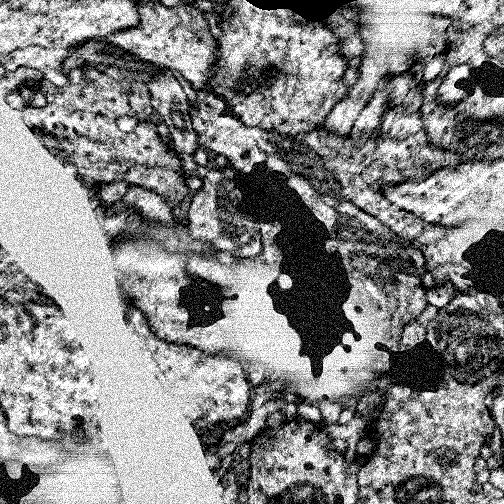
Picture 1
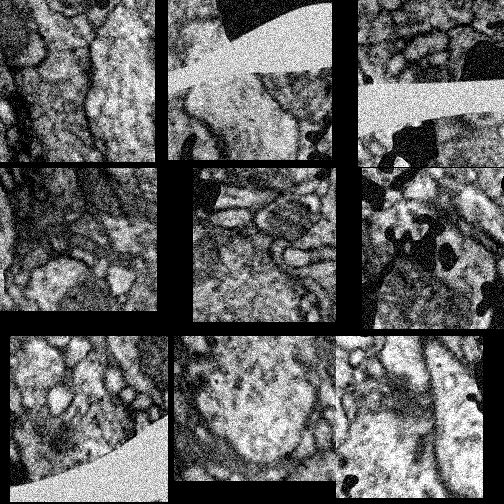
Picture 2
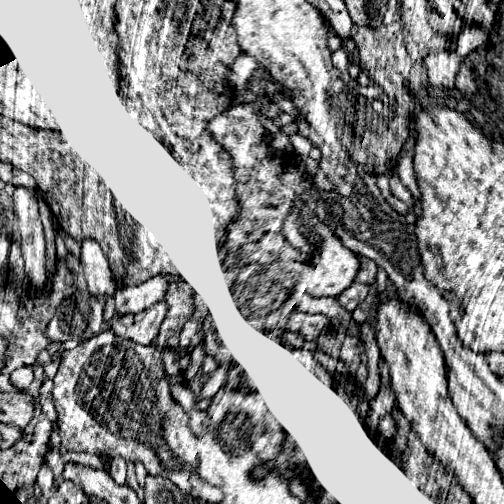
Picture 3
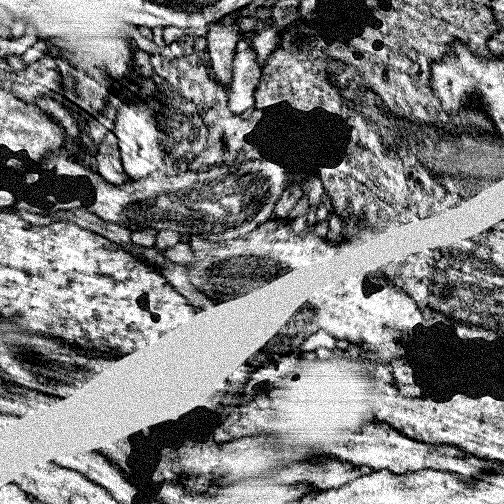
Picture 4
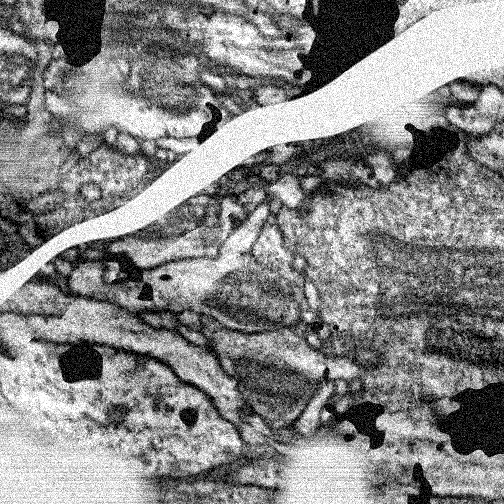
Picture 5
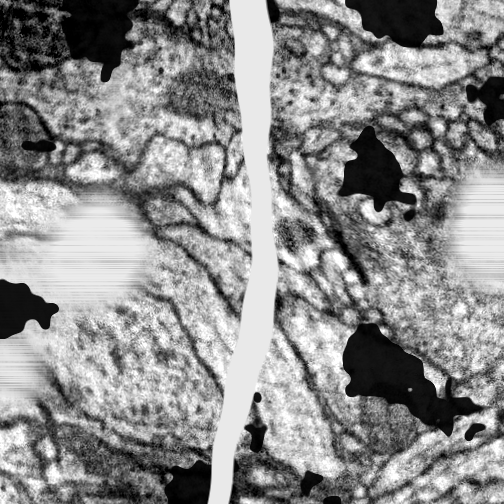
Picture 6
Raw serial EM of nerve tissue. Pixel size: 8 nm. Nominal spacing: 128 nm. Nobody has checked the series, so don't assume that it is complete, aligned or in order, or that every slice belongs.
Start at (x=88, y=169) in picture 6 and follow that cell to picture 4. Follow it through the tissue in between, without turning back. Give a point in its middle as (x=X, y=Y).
(x=110, y=165)

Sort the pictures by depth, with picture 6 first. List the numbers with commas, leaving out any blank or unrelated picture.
6, 5, 4, 3, 2, 1

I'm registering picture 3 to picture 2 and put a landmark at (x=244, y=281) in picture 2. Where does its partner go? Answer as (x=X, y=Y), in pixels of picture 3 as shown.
(x=87, y=217)

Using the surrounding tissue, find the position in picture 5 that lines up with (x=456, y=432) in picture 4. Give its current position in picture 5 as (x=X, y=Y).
(x=484, y=476)

